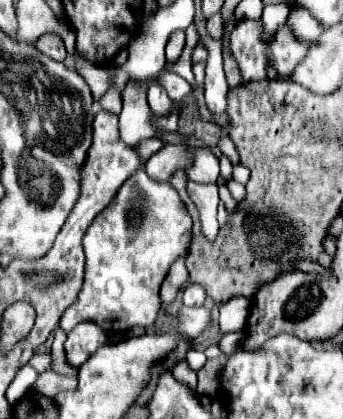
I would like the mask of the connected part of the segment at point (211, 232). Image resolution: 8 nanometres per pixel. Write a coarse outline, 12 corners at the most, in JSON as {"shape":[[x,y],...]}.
{"shape":[[187,182],[203,236],[213,242],[219,232],[215,184]]}

